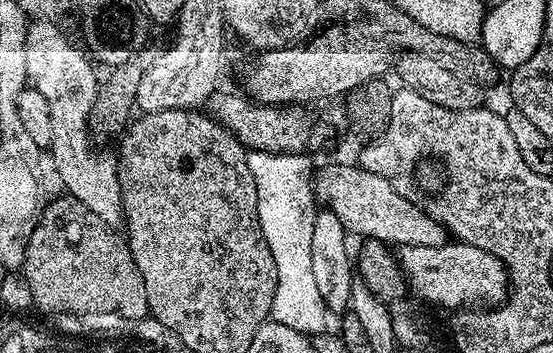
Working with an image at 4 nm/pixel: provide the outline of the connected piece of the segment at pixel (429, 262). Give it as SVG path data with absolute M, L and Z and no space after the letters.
M462 243L437 247L405 245L398 250L397 258L410 292L435 305L444 305L450 311L464 307L494 307L507 299L507 269L501 259L481 247Z

